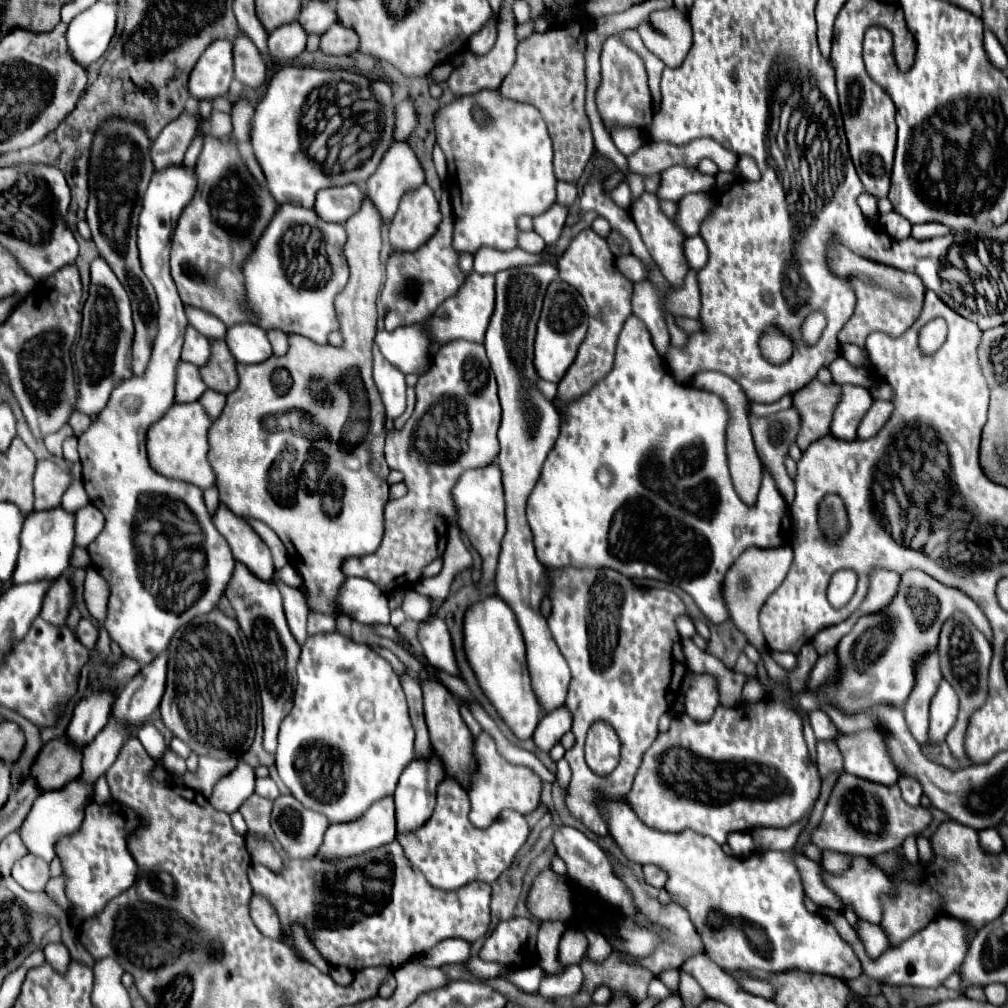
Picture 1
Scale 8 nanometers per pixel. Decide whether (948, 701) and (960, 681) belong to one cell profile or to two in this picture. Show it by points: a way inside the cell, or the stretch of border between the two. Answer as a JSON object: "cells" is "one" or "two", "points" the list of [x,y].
{"cells":"two","points":[[943,679],[954,688],[959,700],[959,712],[956,723],[948,732],[945,741]]}

